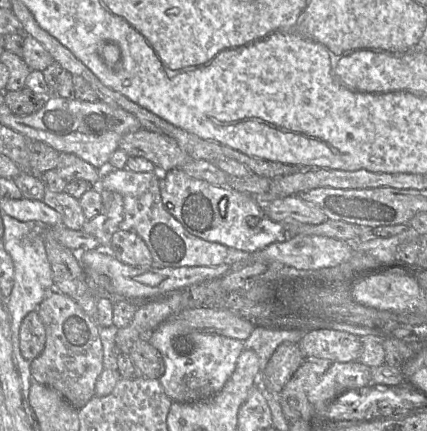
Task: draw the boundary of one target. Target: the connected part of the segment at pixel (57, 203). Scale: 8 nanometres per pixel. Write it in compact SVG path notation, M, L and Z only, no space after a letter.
M45 186L45 194L42 201L60 214L62 224L69 229L80 231L84 228L87 219L79 204L79 200L65 191L56 193Z

